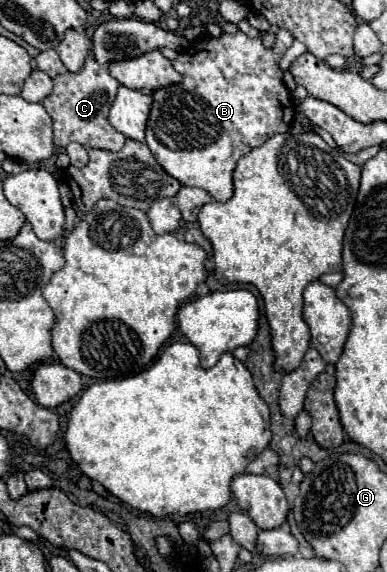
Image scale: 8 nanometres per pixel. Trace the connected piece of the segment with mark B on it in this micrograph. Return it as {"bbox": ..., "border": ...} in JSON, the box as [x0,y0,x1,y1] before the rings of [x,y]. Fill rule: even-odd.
{"bbox":[147,29,295,203],"border":[[[279,29],[279,31],[275,33],[275,45],[273,45],[273,47],[265,47],[265,45],[263,45],[261,33],[259,33],[255,39],[247,37],[243,31],[237,31],[237,33],[233,33],[233,35],[221,33],[219,37],[203,37],[203,39],[195,41],[195,43],[191,43],[185,51],[181,51],[181,53],[177,55],[177,59],[171,61],[173,67],[175,67],[175,71],[179,71],[183,79],[181,79],[179,83],[175,83],[175,85],[167,85],[167,87],[161,87],[161,89],[153,91],[153,107],[151,107],[151,115],[149,115],[149,121],[147,121],[147,145],[149,145],[151,153],[155,155],[155,159],[159,161],[159,165],[161,165],[171,177],[175,177],[181,185],[205,189],[215,201],[221,201],[221,203],[223,203],[223,201],[229,201],[229,199],[231,199],[231,195],[233,195],[233,177],[231,177],[231,175],[233,175],[233,169],[235,169],[239,157],[243,157],[243,155],[245,155],[247,151],[251,151],[253,147],[261,145],[261,143],[263,143],[267,137],[271,137],[273,133],[285,133],[285,131],[289,131],[289,127],[293,125],[295,105],[293,105],[293,97],[291,97],[289,89],[287,89],[285,83],[283,83],[283,71],[279,69],[279,61],[281,61],[281,57],[283,57],[283,53],[291,47],[291,43],[293,43],[293,35],[287,33],[287,29]]]}

